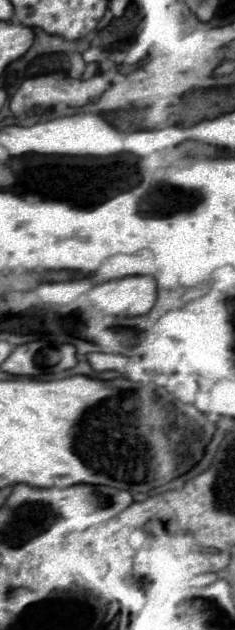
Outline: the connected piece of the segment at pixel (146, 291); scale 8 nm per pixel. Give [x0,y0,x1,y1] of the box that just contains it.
[89,274,157,316]

